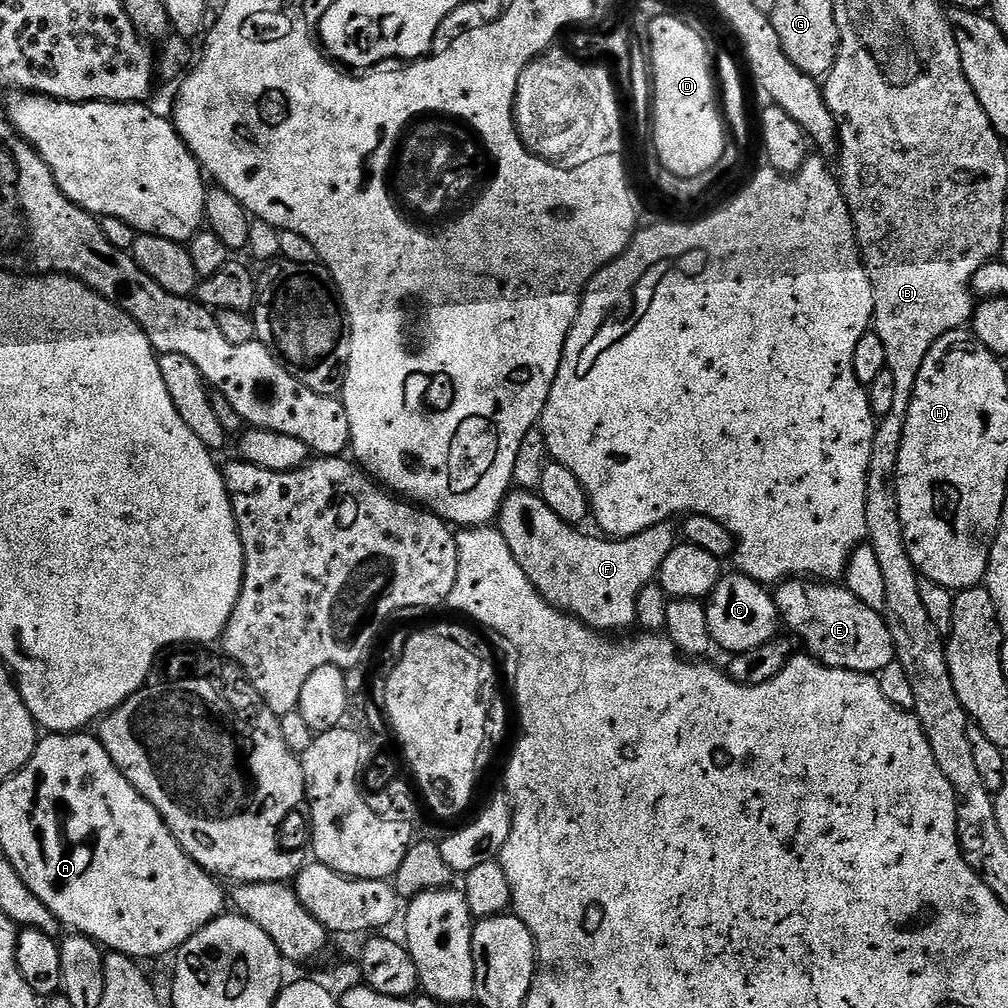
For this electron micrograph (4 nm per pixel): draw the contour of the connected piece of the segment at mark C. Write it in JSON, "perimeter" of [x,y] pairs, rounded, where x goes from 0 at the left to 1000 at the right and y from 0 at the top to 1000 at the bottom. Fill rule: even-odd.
{"perimeter":[[[733,565],[715,570],[708,585],[700,592],[702,616],[707,640],[719,643],[722,649],[743,647],[760,637],[771,634],[776,616],[767,588],[753,575],[746,575]]]}

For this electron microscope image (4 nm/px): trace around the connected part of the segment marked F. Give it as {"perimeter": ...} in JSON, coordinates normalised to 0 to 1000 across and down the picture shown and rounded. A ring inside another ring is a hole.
{"perimeter":[[[519,486],[505,487],[494,513],[506,550],[540,596],[600,629],[615,629],[611,627],[631,619],[633,589],[652,574],[661,550],[672,542],[673,524],[669,521],[645,522],[645,526],[622,534],[582,532],[574,523],[558,518],[531,487]]]}

